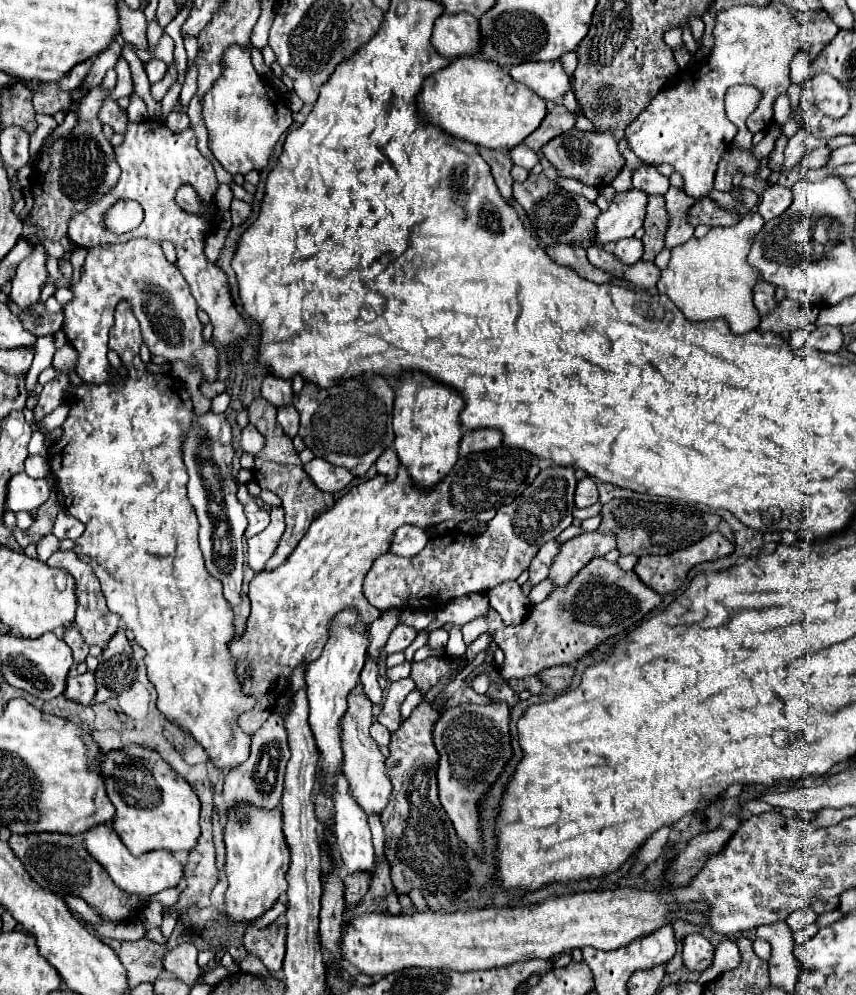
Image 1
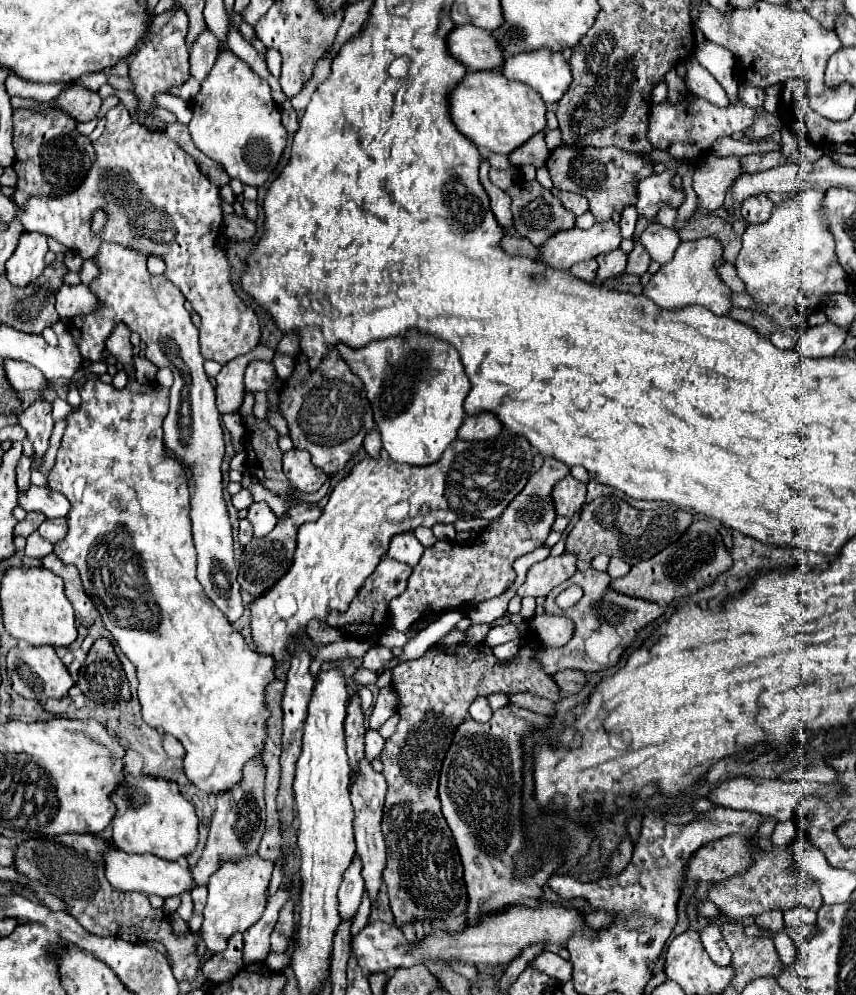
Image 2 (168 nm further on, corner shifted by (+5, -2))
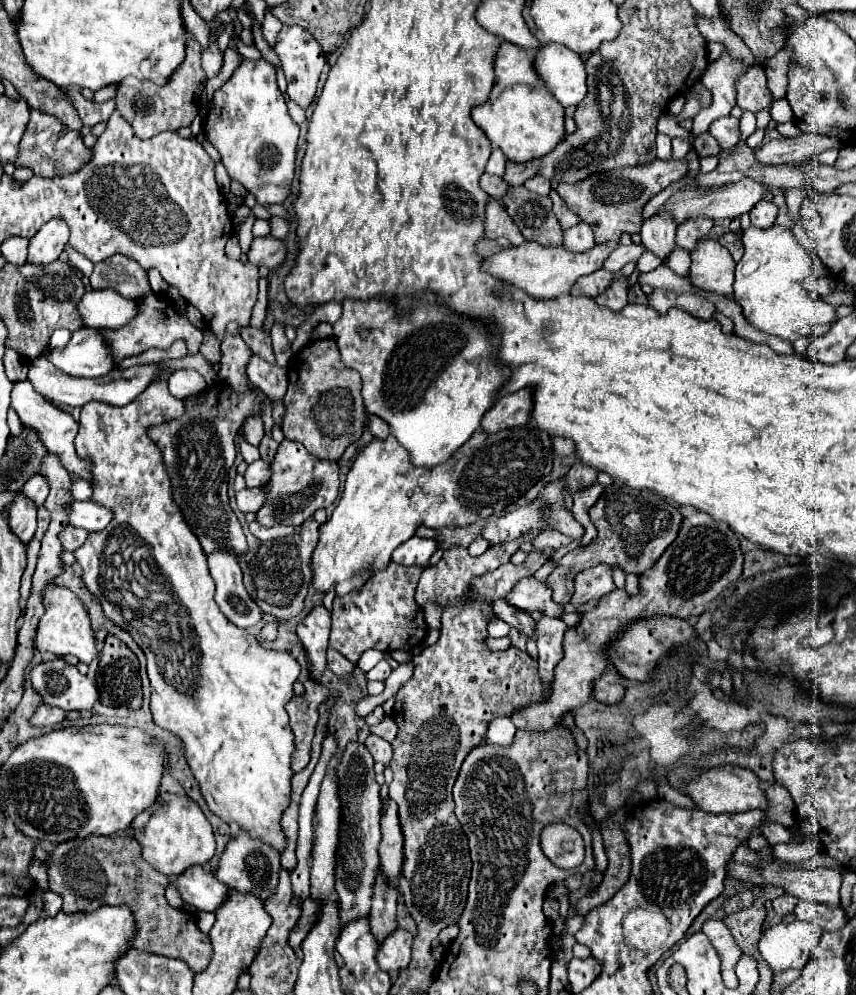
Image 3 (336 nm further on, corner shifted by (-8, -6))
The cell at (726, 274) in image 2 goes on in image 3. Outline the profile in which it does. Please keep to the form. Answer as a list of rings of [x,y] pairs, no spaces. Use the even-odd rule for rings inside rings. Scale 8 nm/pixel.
[[[699,240],[691,260],[691,278],[697,288],[725,296],[733,294],[735,260],[727,248],[713,240]]]

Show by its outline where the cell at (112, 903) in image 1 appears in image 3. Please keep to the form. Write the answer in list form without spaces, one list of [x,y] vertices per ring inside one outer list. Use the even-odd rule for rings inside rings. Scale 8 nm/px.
[[[89,836],[83,840],[67,840],[55,846],[43,862],[49,874],[49,888],[63,898],[63,912],[93,912],[105,904],[127,904],[135,910],[137,930],[129,946],[169,958],[185,960],[187,966],[199,974],[211,962],[213,946],[207,934],[197,928],[197,918],[185,910],[171,908],[165,900],[169,878],[159,874],[141,858],[141,848],[133,838]]]

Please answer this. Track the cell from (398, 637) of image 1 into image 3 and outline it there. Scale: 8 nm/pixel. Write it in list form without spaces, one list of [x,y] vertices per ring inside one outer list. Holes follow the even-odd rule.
[[[381,660],[375,668],[367,672],[367,680],[385,680],[389,674],[391,674],[391,666],[385,660]]]

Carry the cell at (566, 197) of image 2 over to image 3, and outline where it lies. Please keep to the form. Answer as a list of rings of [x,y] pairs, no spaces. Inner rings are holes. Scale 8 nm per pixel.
[[[551,190],[549,196],[553,200],[553,210],[555,210],[555,216],[559,218],[563,230],[567,230],[567,228],[571,228],[571,226],[581,222],[581,218],[573,210],[567,210],[567,206],[563,206],[563,198],[559,198],[559,194],[555,190]]]

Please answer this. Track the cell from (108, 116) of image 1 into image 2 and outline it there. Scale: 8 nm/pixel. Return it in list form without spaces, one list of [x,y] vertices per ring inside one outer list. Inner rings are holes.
[[[80,82],[70,84],[64,92],[60,92],[54,100],[54,108],[66,112],[68,116],[72,116],[76,122],[86,122],[86,120],[94,120],[96,112],[100,108],[102,100],[96,92],[86,90]]]

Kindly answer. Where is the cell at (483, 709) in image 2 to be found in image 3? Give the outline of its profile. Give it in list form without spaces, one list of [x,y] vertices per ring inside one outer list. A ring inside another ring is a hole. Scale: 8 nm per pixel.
[[[495,718],[491,724],[489,724],[489,730],[487,730],[487,740],[491,744],[509,744],[515,736],[517,728],[515,724],[511,722],[511,718]]]

